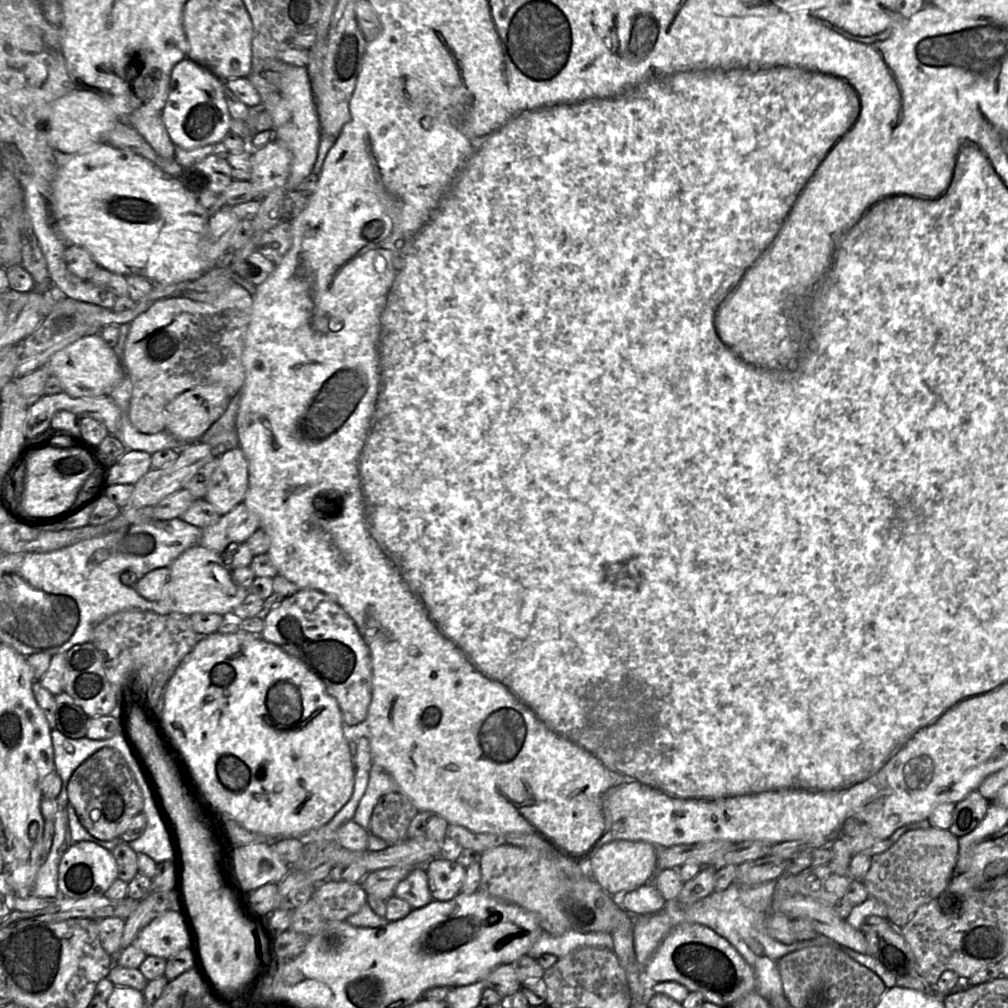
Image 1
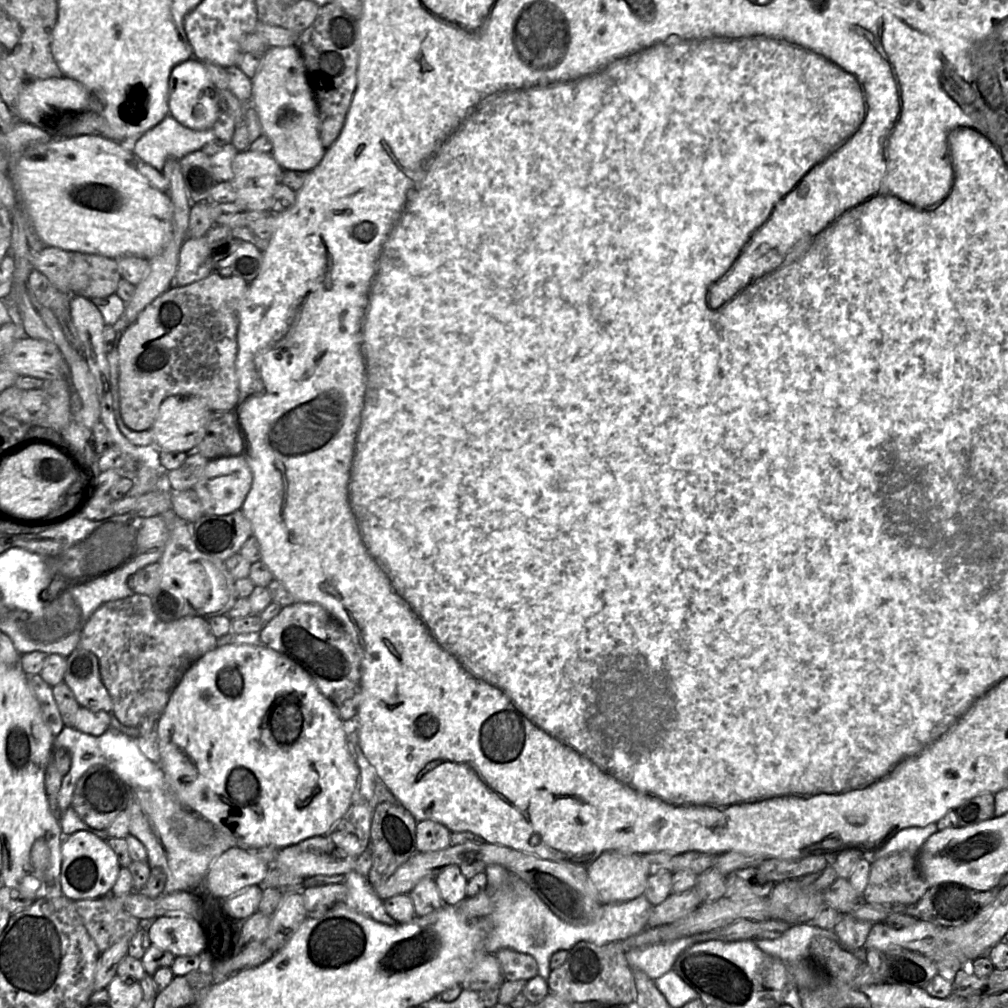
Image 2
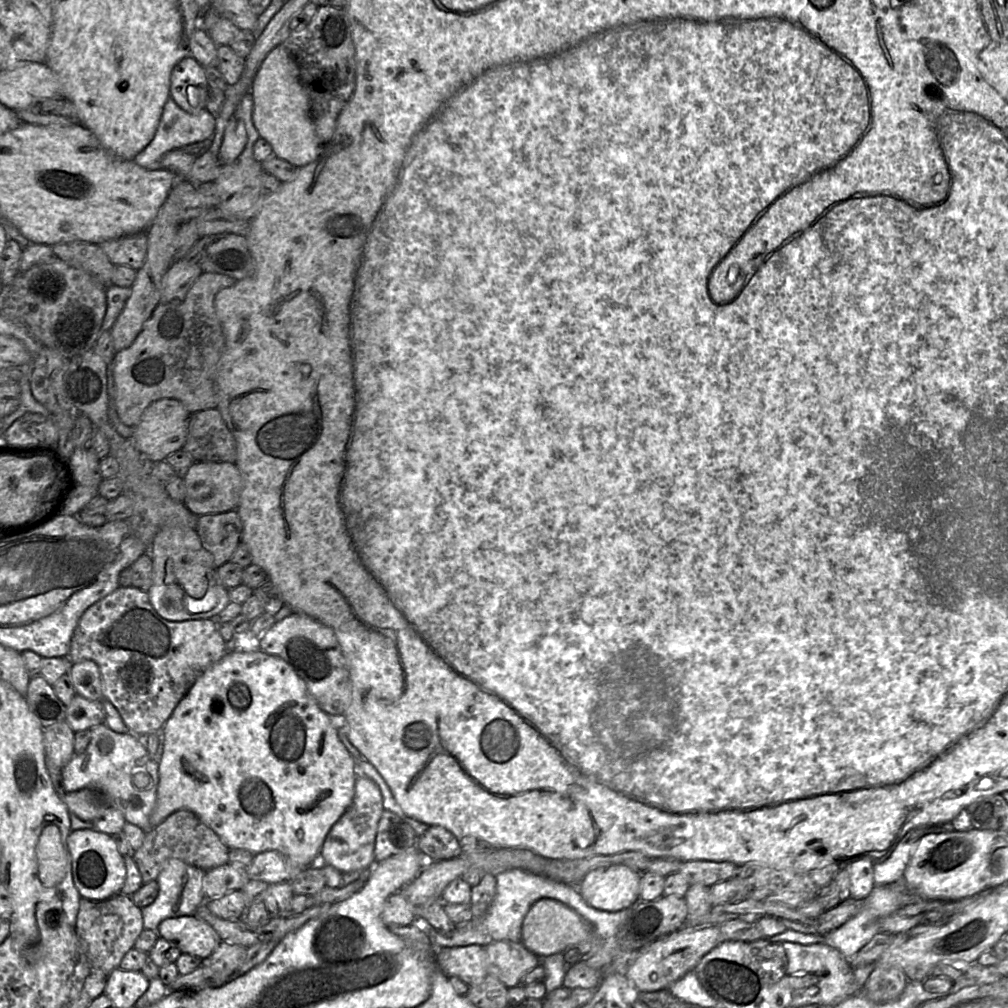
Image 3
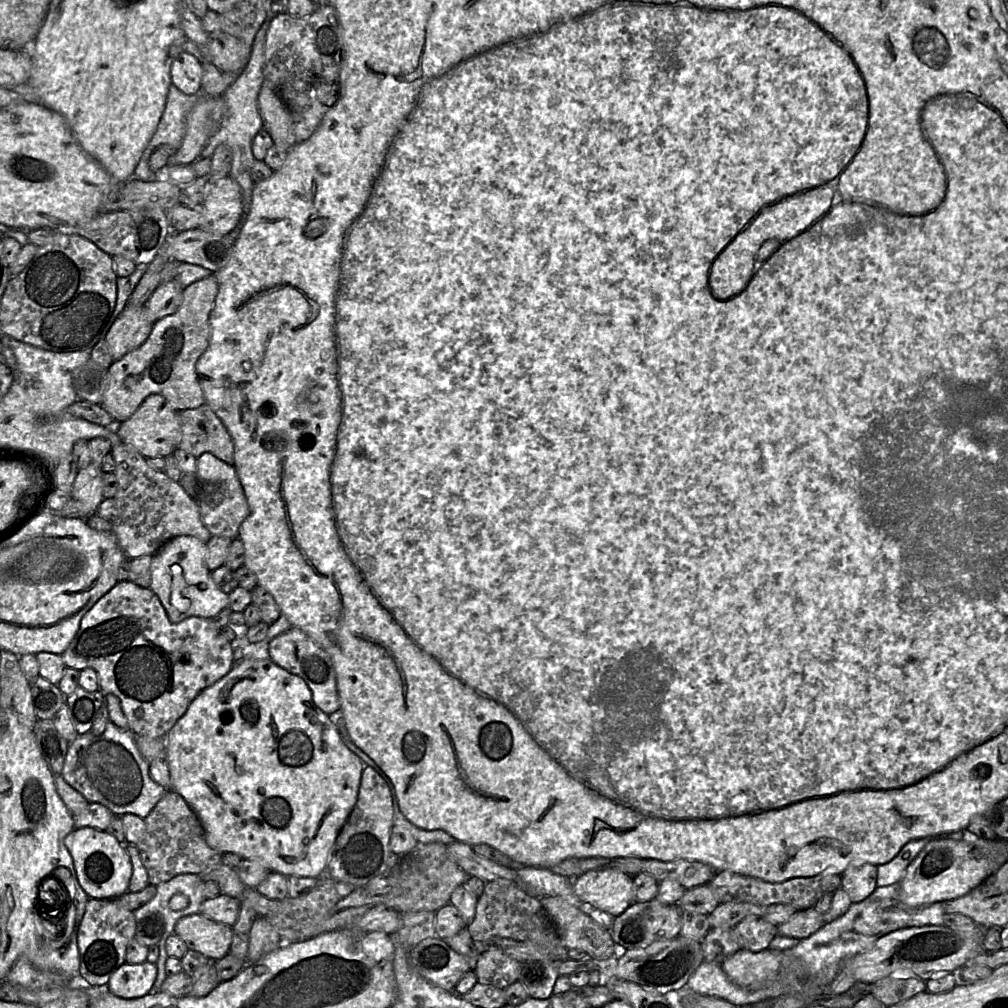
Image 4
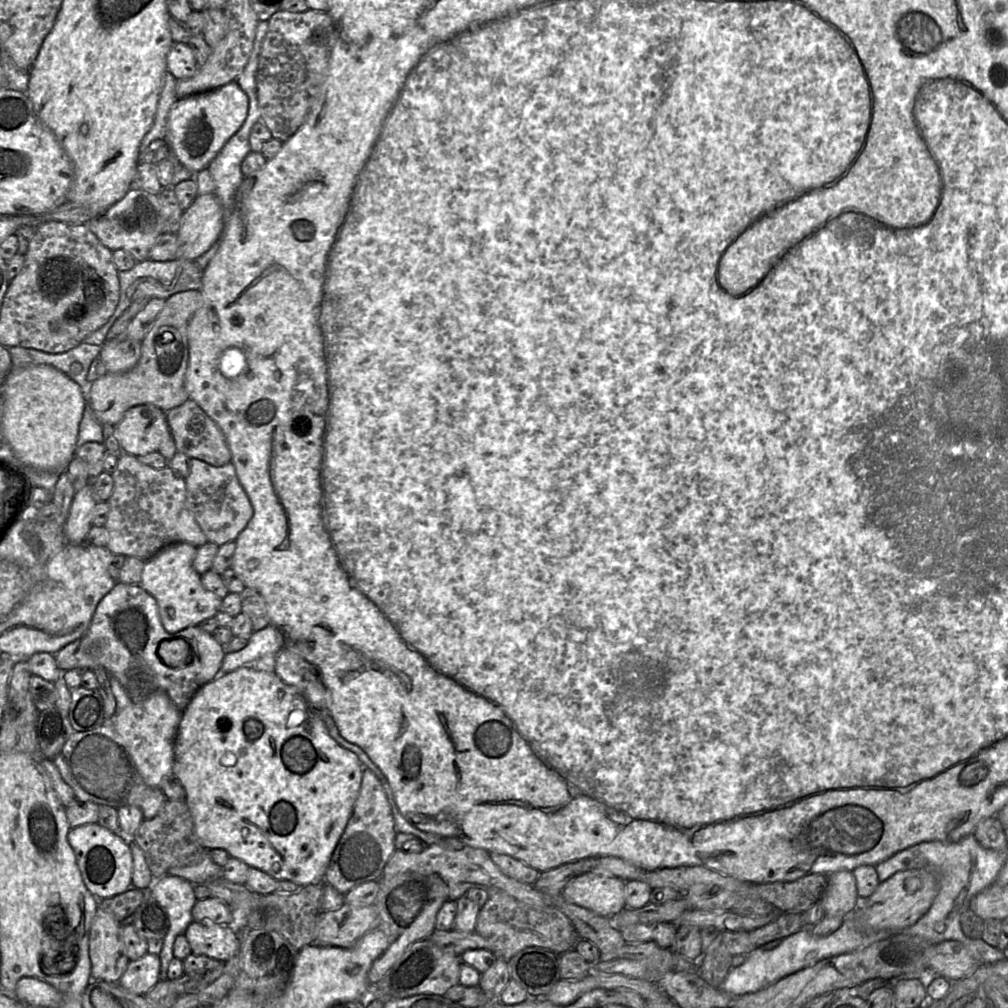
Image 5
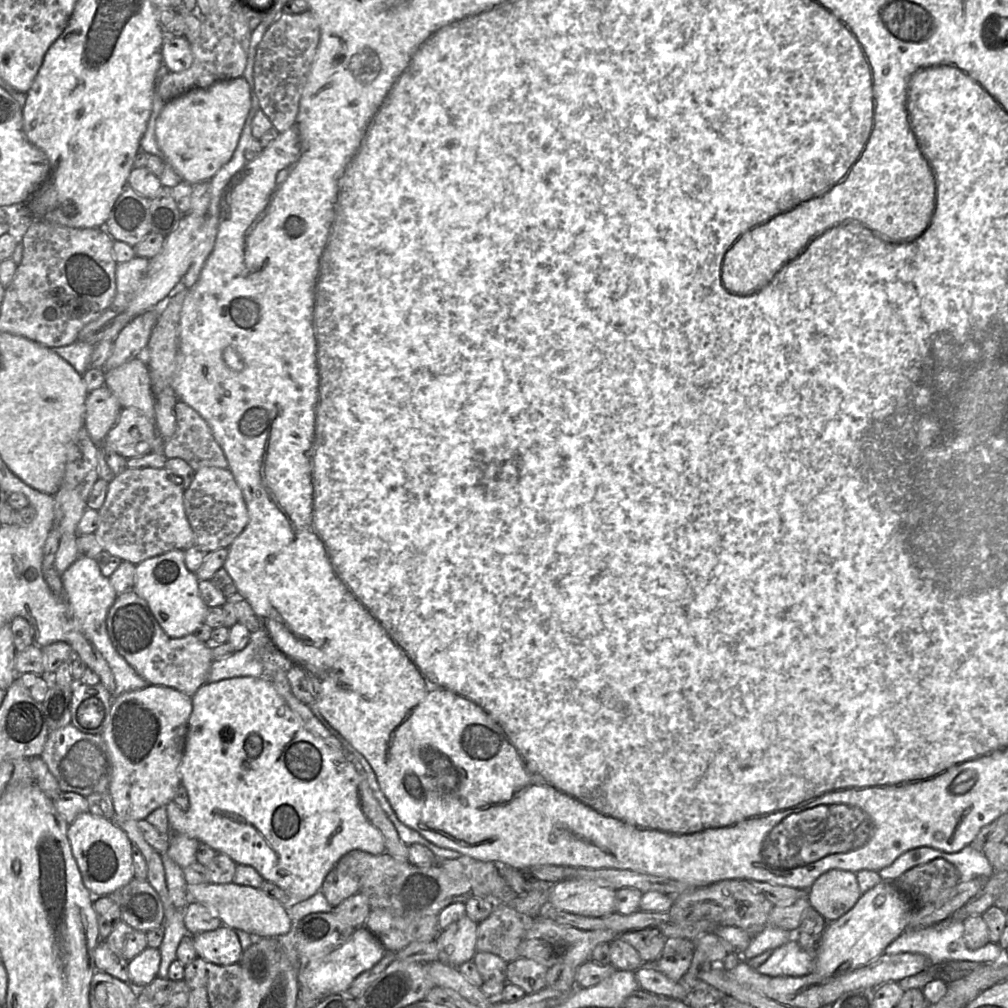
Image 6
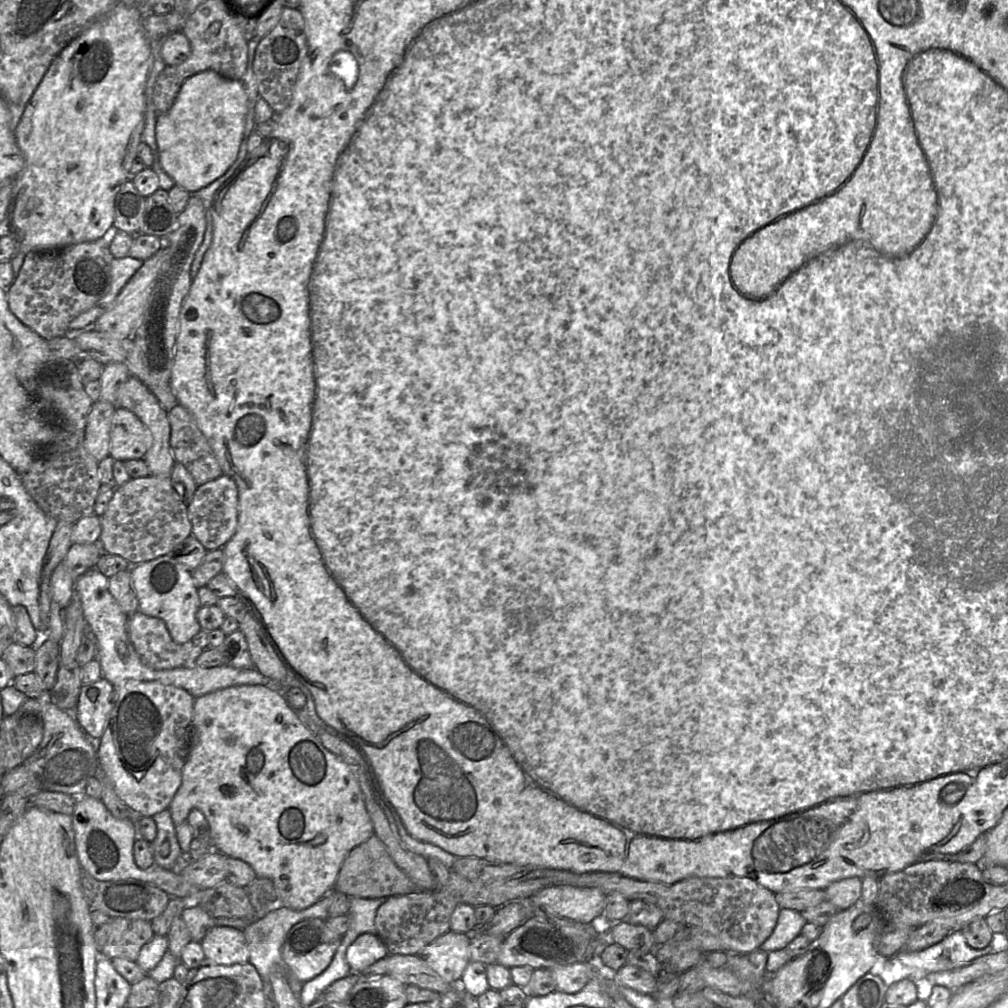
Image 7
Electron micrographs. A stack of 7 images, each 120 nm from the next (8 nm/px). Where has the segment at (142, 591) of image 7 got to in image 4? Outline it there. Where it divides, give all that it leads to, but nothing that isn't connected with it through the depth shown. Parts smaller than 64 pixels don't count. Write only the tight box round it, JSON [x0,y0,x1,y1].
[150,536,229,623]

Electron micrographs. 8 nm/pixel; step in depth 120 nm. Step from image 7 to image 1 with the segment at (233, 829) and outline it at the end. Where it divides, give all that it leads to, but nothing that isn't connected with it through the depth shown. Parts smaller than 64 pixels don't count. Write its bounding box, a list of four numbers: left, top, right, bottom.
[161,631,355,839]

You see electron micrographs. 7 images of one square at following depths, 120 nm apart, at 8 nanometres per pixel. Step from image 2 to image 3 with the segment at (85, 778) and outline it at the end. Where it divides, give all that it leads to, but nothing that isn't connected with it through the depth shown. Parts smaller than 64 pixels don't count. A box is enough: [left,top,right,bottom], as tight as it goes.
[62,786,111,822]

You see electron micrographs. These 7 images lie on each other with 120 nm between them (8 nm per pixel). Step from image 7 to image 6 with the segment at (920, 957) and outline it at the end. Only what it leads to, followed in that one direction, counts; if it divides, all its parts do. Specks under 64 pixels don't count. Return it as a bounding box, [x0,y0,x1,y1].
[884,918,1004,965]

